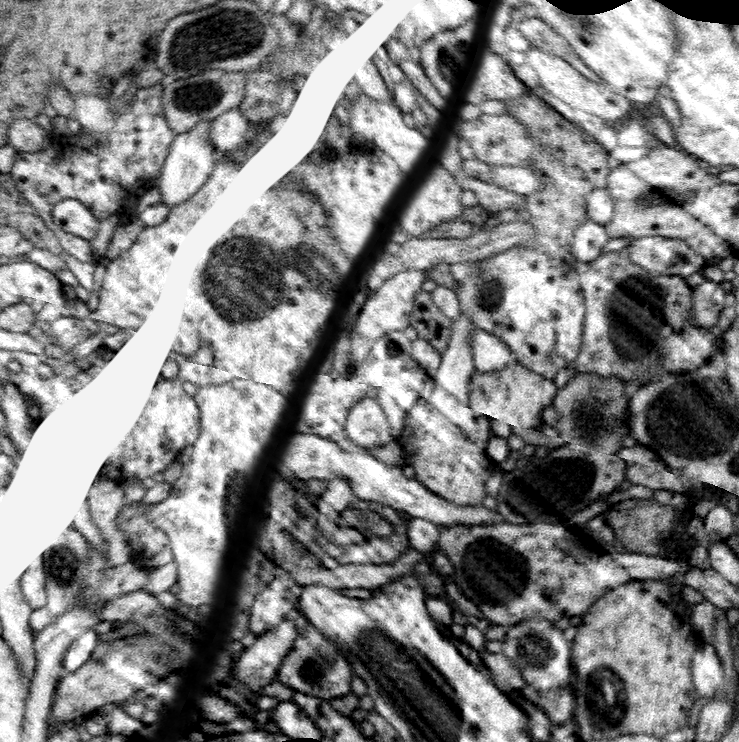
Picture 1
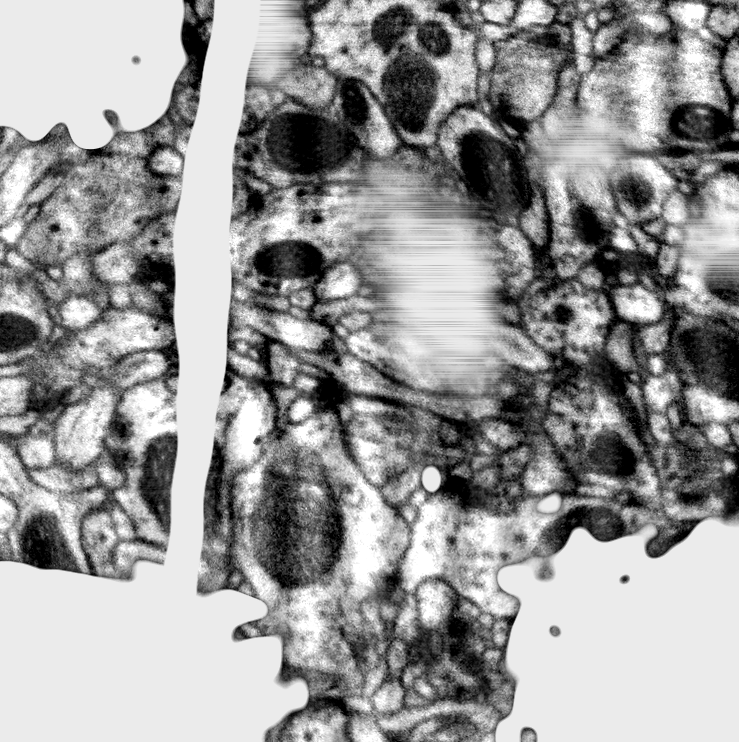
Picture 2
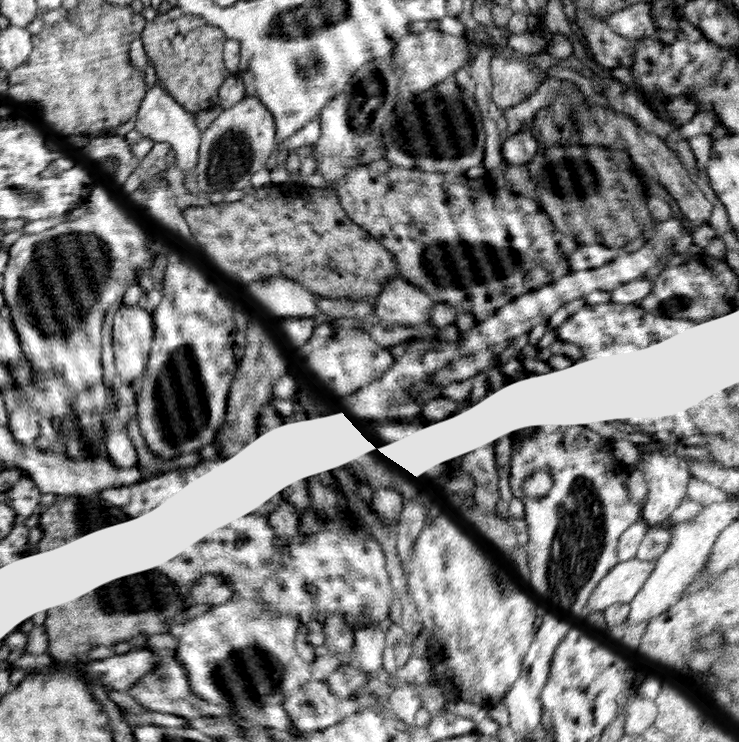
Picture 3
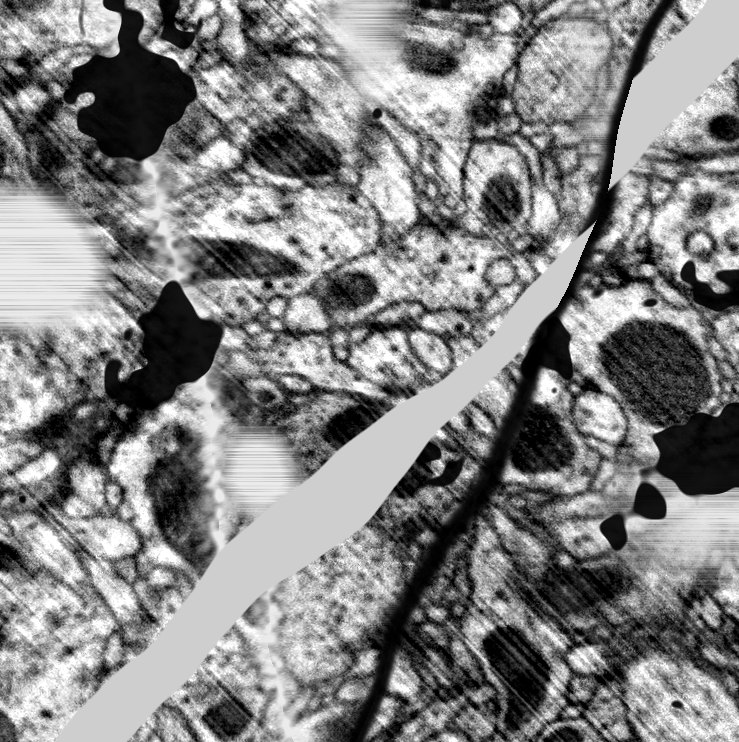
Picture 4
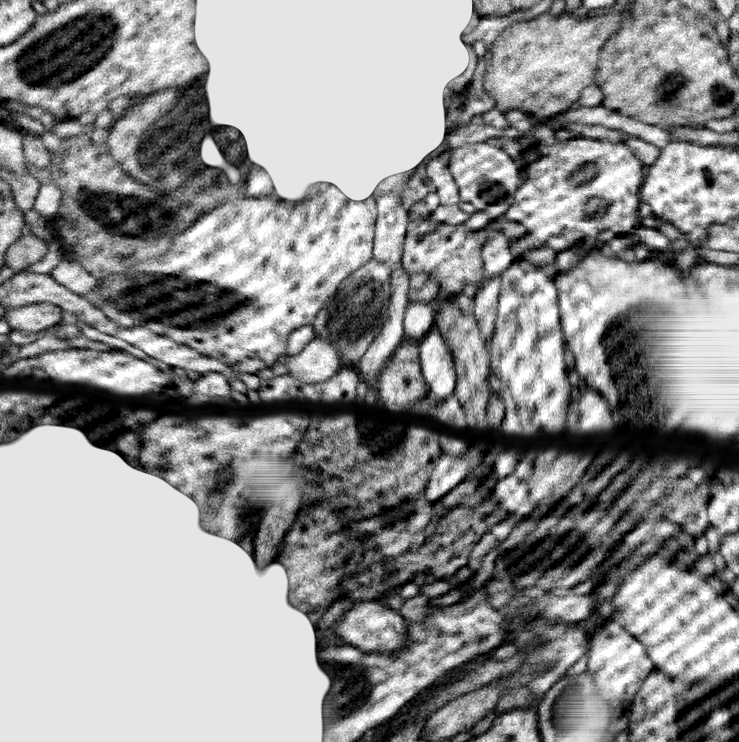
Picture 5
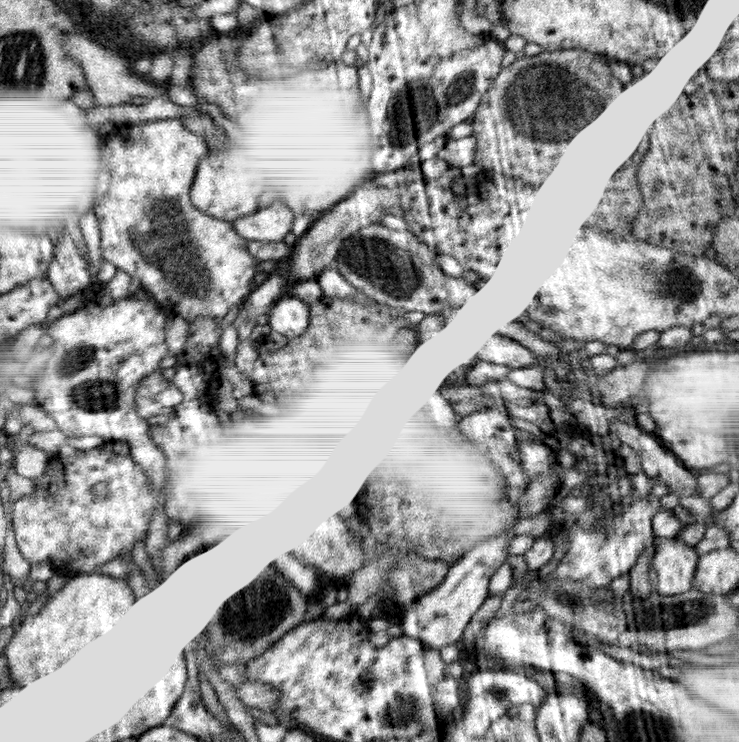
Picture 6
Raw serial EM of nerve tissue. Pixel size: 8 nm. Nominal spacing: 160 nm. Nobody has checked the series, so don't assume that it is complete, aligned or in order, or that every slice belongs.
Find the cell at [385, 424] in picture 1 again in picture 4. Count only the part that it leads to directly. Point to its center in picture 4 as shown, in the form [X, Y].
[430, 349]

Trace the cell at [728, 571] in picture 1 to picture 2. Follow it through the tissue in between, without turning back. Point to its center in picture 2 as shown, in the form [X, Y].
[419, 62]

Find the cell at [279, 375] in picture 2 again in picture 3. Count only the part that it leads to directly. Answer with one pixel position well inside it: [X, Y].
[481, 461]

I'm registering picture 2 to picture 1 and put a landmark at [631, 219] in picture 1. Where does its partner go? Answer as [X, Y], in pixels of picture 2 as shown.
[164, 140]

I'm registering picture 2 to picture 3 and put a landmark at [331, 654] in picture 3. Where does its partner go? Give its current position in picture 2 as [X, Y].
[473, 640]

